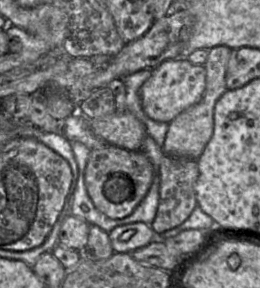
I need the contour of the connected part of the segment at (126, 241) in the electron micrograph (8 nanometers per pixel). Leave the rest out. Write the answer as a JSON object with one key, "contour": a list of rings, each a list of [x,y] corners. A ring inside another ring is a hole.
{"contour":[[[136,222],[114,228],[109,233],[112,248],[116,253],[132,253],[151,243],[156,236],[151,226]]]}

